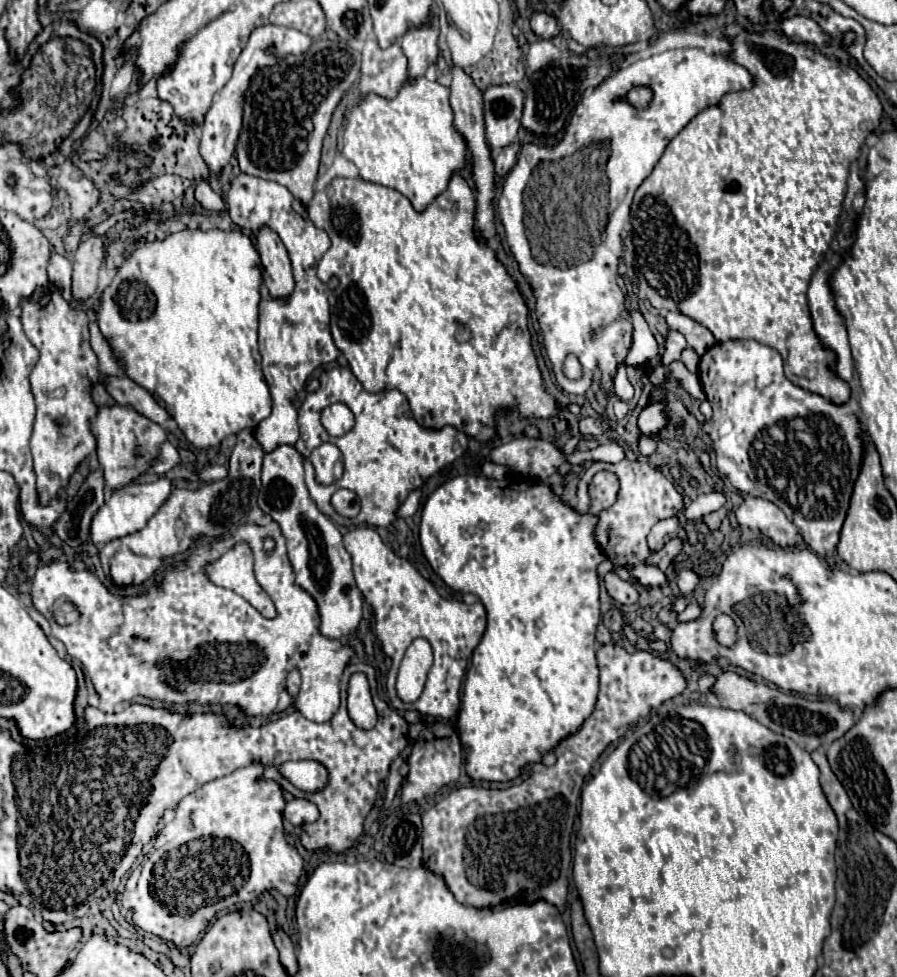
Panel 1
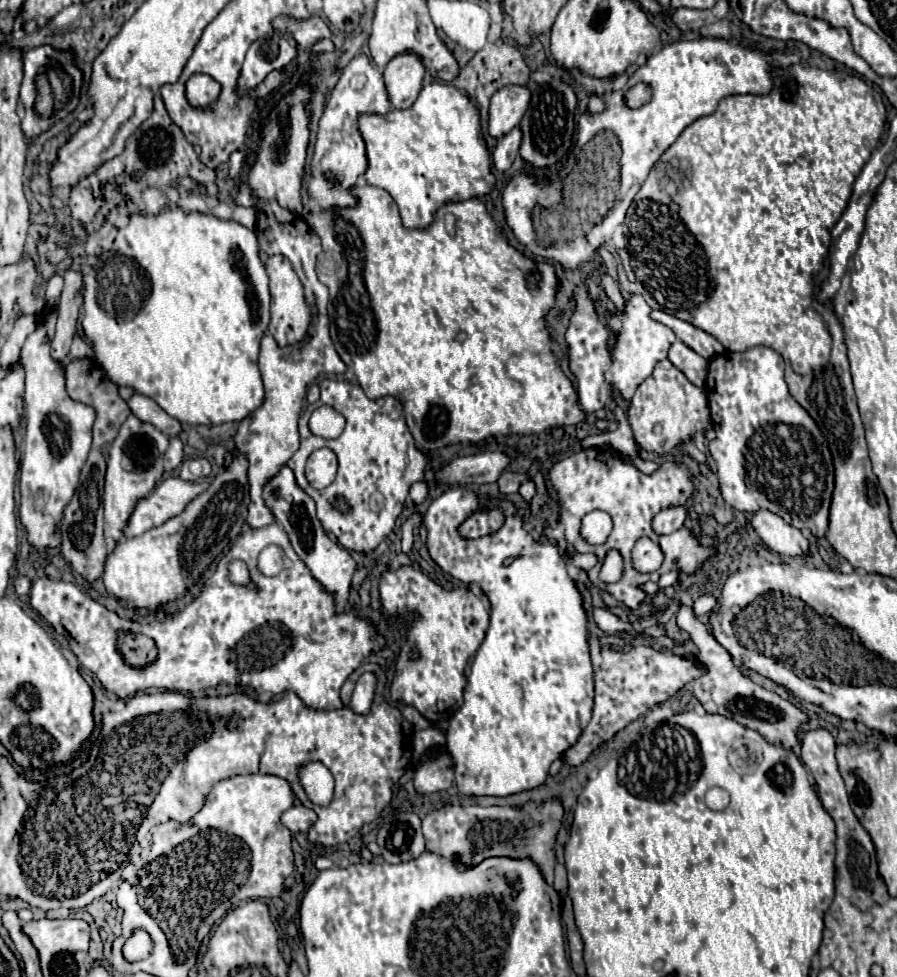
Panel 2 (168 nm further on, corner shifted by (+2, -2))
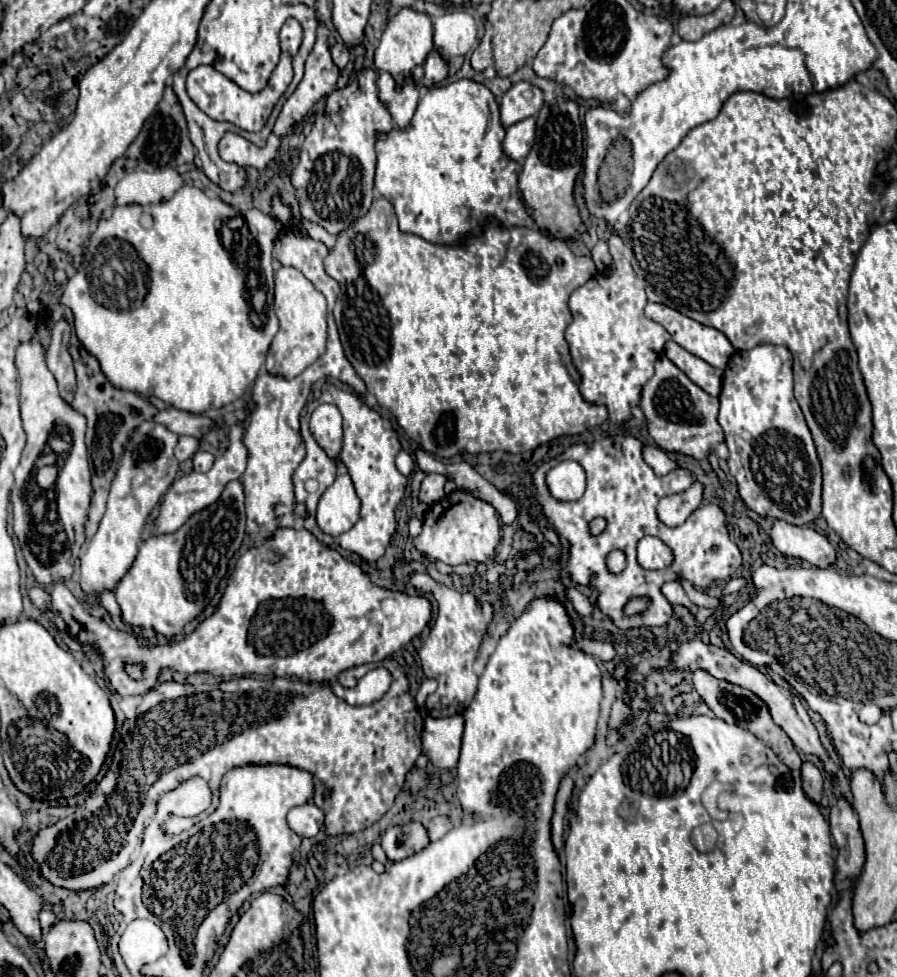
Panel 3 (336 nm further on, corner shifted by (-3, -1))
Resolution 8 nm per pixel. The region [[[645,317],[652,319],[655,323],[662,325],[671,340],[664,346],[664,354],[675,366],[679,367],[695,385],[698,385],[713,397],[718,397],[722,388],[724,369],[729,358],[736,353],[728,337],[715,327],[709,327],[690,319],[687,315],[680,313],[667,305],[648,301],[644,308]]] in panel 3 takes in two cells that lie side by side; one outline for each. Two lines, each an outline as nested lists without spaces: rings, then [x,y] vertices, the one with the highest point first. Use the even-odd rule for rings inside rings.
[[[648,301],[644,308],[644,314],[648,319],[652,319],[655,323],[662,325],[665,331],[671,336],[671,340],[681,345],[683,349],[686,349],[686,351],[689,351],[692,355],[703,359],[703,361],[709,363],[709,365],[717,367],[717,369],[724,370],[729,358],[736,353],[729,338],[725,337],[721,331],[715,329],[715,327],[709,327],[708,325],[698,323],[698,321],[690,319],[687,315],[680,313],[677,309]]]
[[[673,340],[665,343],[664,354],[703,391],[713,397],[720,395],[724,370],[709,365]]]

